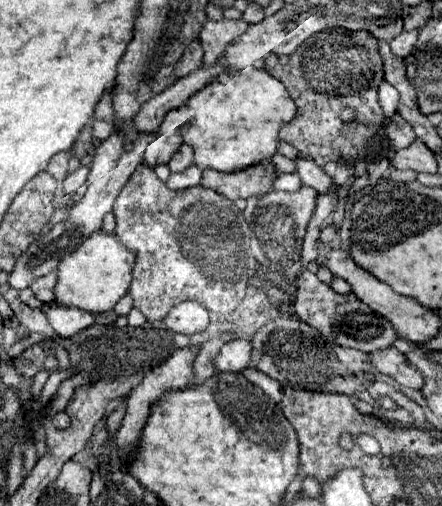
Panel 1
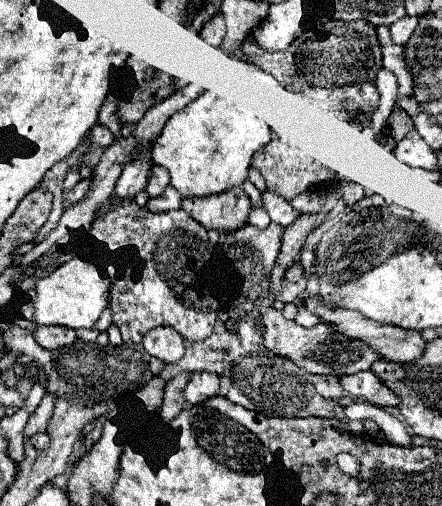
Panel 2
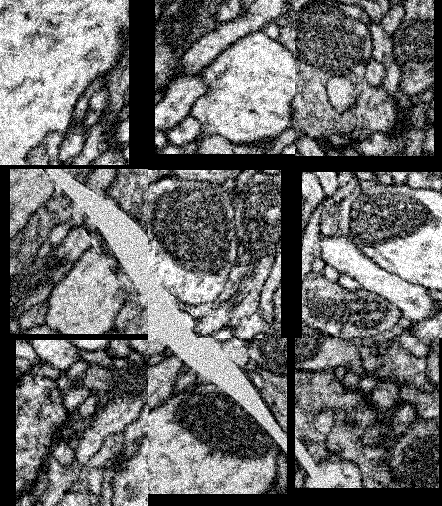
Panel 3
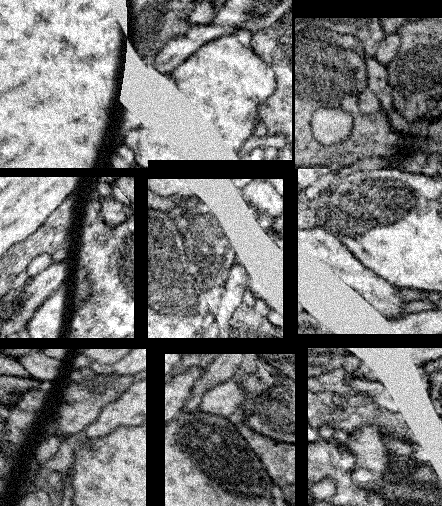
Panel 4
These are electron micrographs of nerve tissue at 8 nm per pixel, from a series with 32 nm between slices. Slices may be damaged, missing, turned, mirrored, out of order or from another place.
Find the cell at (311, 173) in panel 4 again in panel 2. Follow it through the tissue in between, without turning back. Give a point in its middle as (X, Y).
(279, 210)

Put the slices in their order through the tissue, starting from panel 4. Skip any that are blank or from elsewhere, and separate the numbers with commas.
4, 3, 1, 2

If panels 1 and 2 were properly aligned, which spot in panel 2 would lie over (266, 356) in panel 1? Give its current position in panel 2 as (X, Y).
(238, 388)

